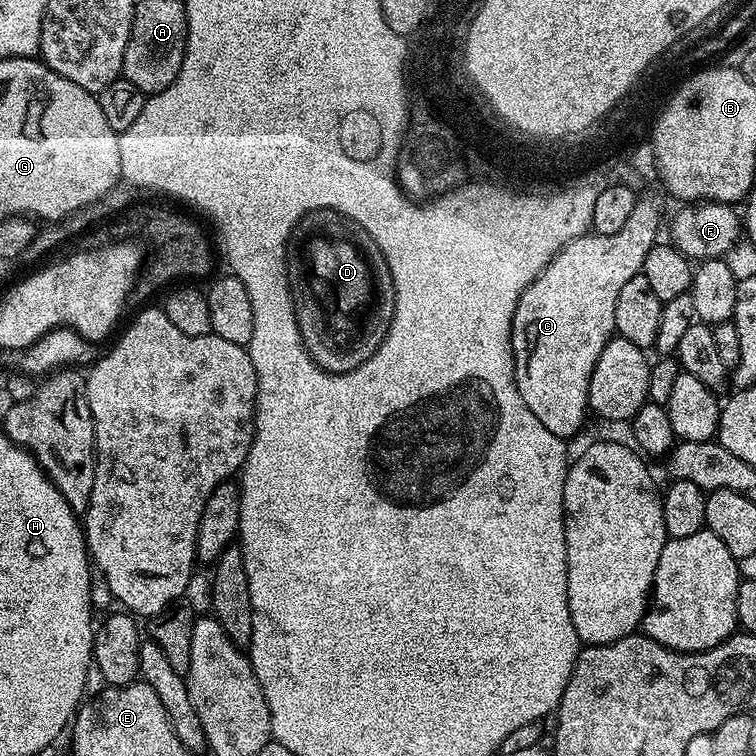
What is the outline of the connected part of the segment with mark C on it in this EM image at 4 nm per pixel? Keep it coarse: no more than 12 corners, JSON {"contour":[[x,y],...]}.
{"contour":[[637,199],[556,253],[518,298],[522,402],[556,436],[589,415],[614,302],[658,242]]}

